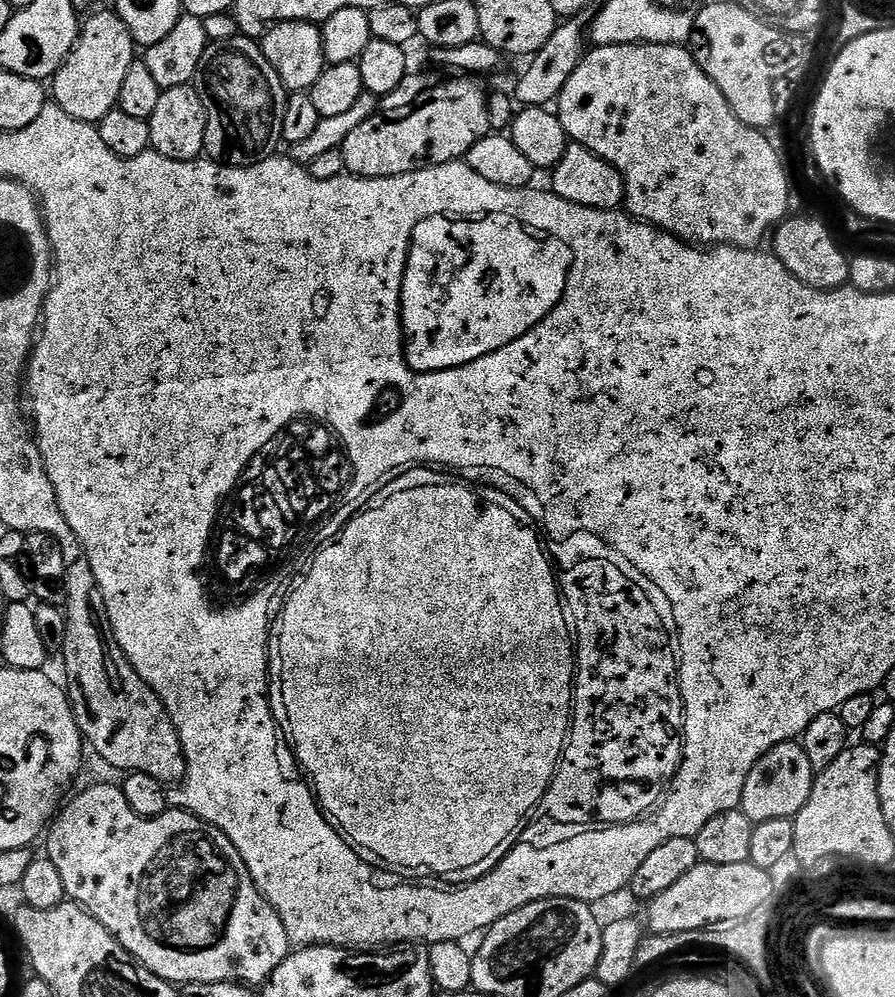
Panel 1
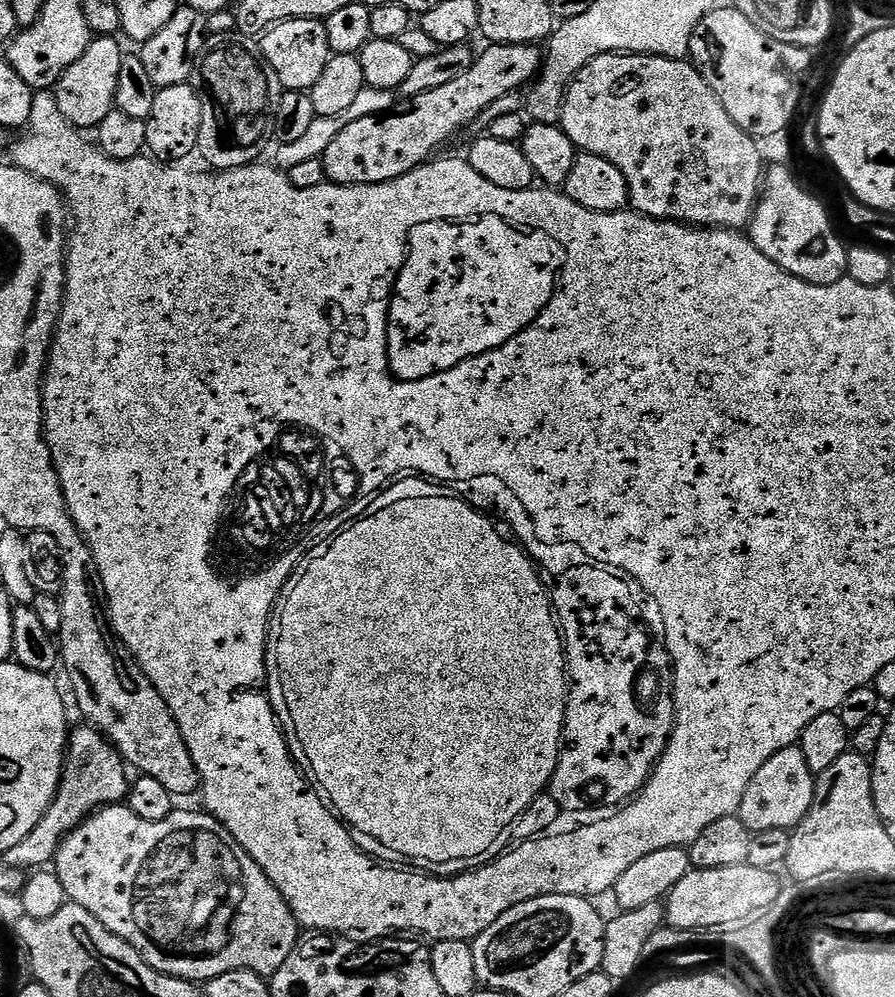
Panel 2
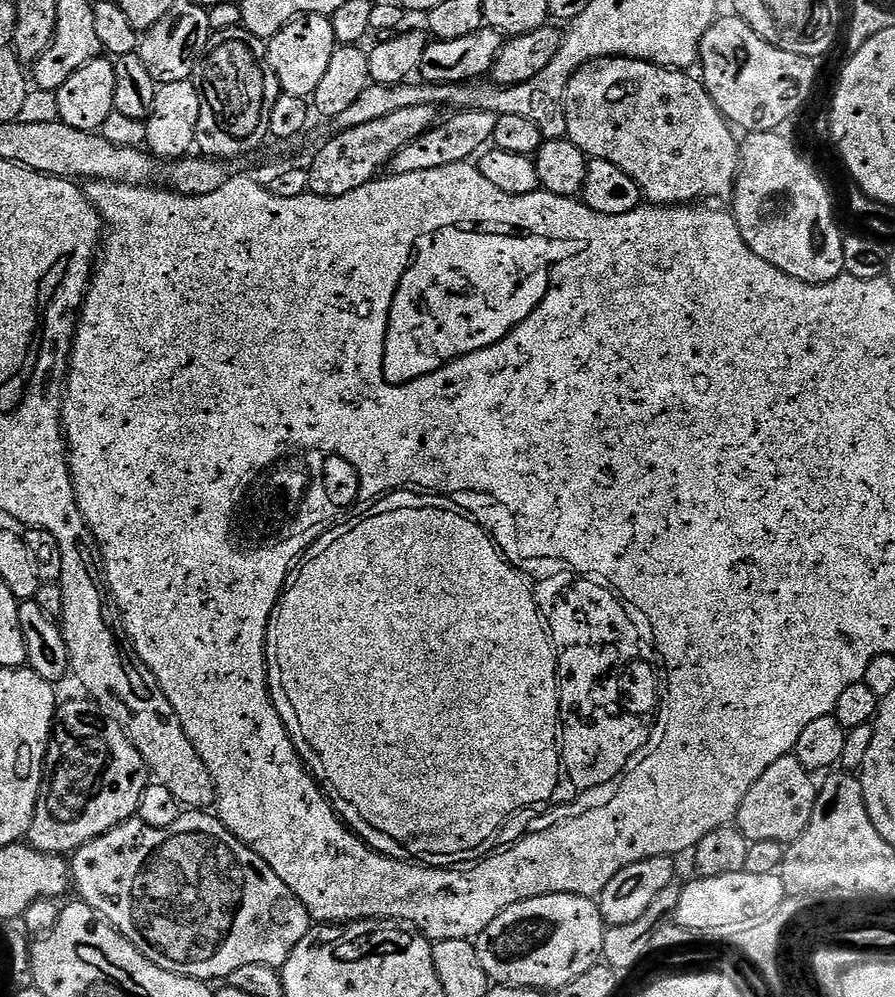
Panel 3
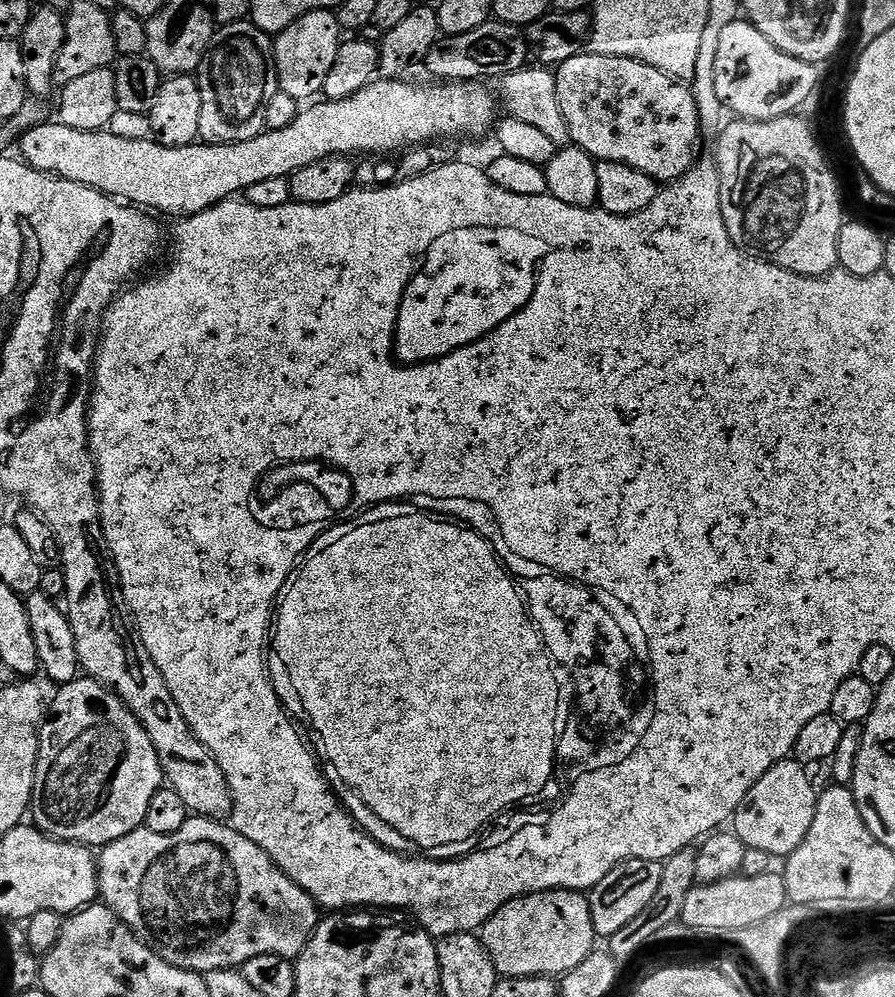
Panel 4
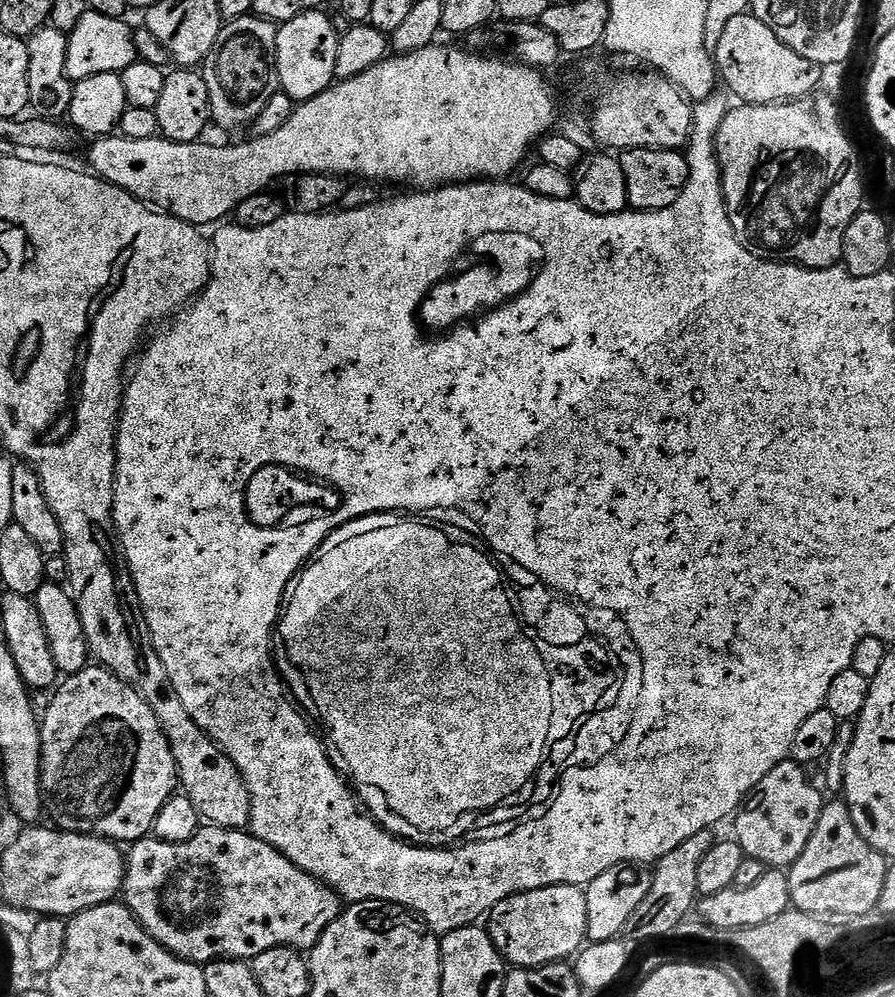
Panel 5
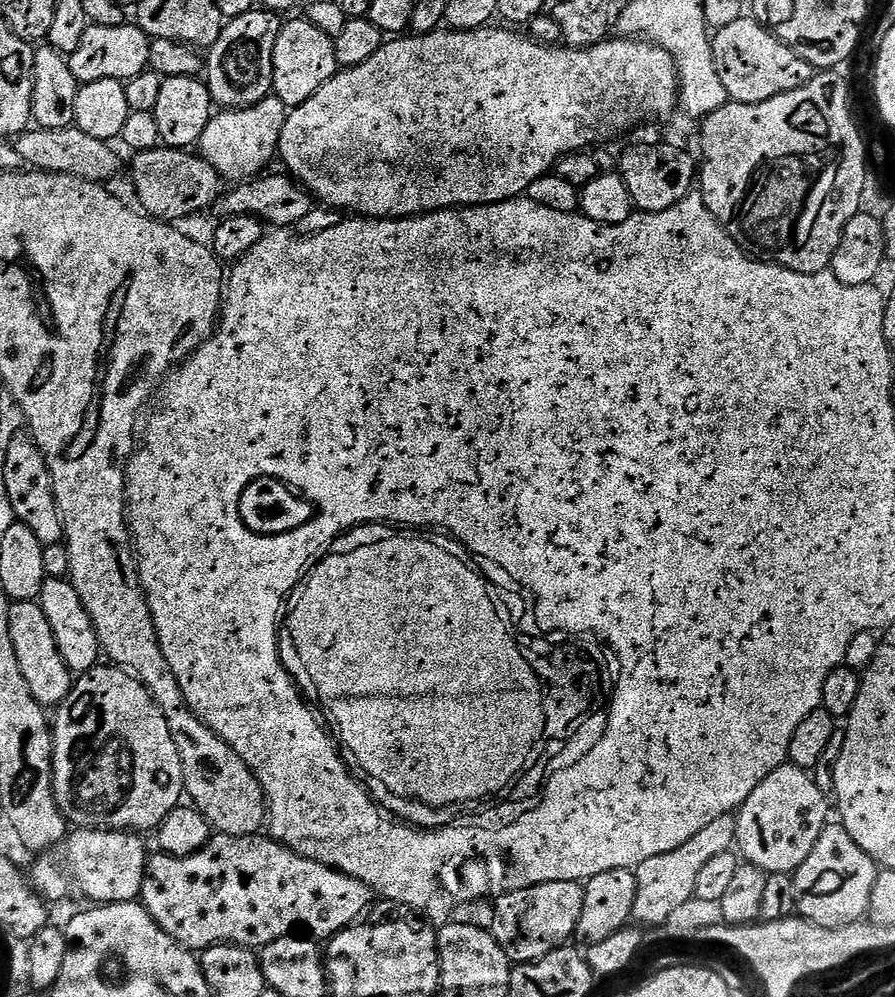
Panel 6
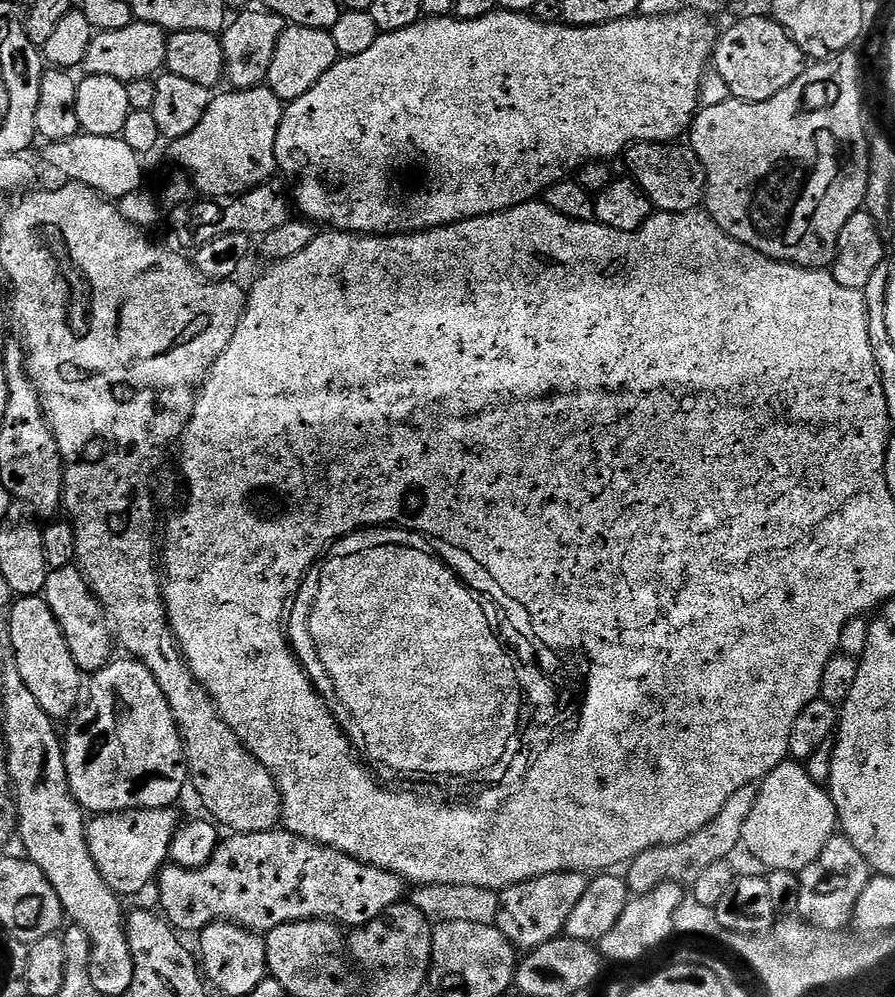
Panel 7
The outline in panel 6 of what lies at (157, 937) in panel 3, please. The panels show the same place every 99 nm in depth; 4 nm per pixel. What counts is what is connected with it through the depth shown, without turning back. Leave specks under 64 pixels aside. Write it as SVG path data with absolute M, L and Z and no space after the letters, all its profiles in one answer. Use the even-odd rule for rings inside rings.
M216 834L209 840L206 847L189 856L153 855L148 861L148 869L144 872L144 881L140 887L138 900L139 903L144 905L144 909L154 918L154 922L158 922L158 926L162 926L162 930L166 930L166 934L170 934L170 938L177 940L184 948L203 950L212 948L216 944L238 944L243 948L259 950L270 942L274 942L283 936L291 936L293 933L307 934L312 938L321 938L320 936L331 938L336 933L341 932L346 926L356 923L368 911L373 903L374 893L372 889L368 888L358 878L354 878L345 872L340 872L337 868L326 866L322 862L314 862L310 858L300 856L292 848L280 844L267 835L225 836L223 834Z

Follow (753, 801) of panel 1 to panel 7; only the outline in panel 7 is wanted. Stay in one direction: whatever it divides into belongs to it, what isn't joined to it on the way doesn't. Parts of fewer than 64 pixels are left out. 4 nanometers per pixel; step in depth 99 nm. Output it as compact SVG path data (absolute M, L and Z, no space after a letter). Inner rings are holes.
M785 762L764 777L759 790L754 810L750 812L750 818L746 818L743 847L748 847L749 854L754 859L761 860L766 866L765 869L774 872L786 870L797 874L803 872L806 866L810 866L810 862L818 858L818 854L822 854L822 850L826 850L830 838L838 832L836 807L829 789L825 785L816 784L803 763Z

